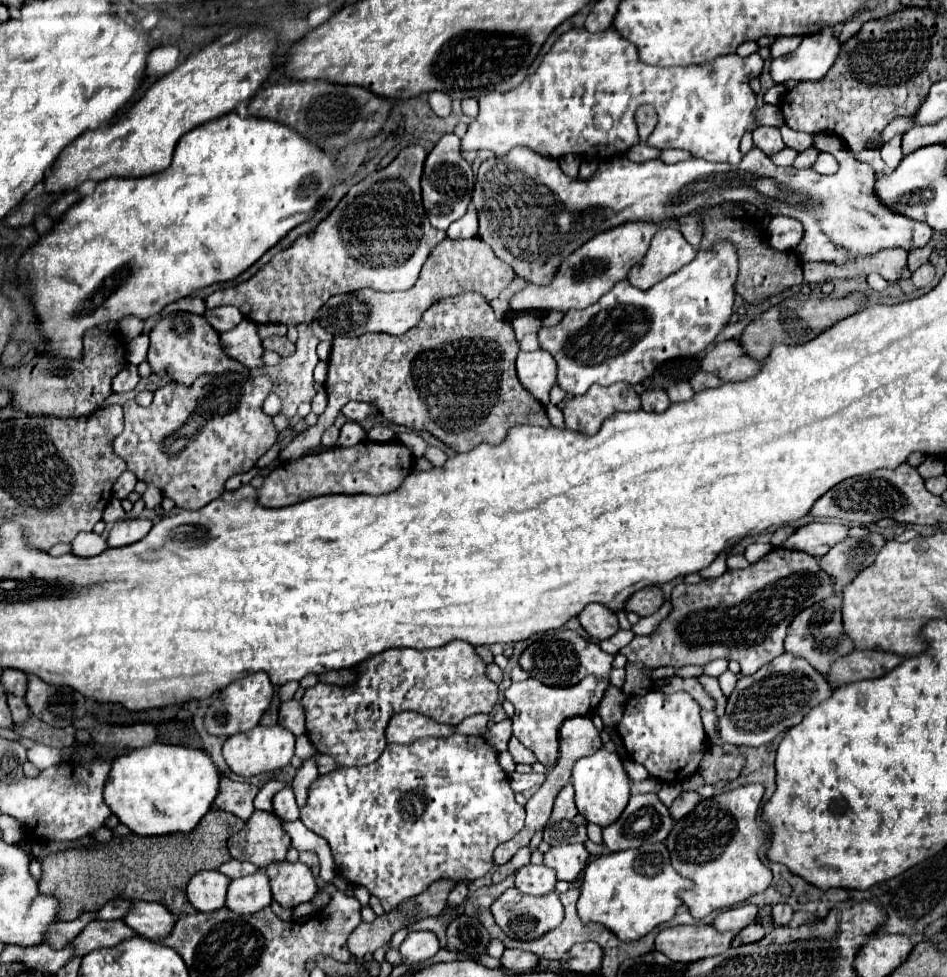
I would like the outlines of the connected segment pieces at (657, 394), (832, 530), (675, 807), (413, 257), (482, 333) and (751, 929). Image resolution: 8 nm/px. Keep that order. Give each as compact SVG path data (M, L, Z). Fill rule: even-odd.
M649 389L639 395L641 397L641 409L645 411L665 411L669 407L669 397L663 389Z
M809 523L799 527L785 543L785 549L805 551L813 557L823 557L833 545L849 537L849 525L843 523Z
M683 793L683 795L679 795L679 797L673 801L673 805L669 807L671 817L673 817L675 821L681 819L681 817L685 817L685 813L689 813L689 809L693 809L699 799L701 799L701 797L699 797L697 793Z
M405 147L389 167L353 185L311 235L277 253L249 281L209 295L207 309L235 305L253 323L299 325L311 323L315 311L333 295L365 287L383 293L413 287L431 249L447 237L429 223L423 209L419 183L425 159L423 147Z
M465 293L461 297L451 297L449 301L439 301L429 307L421 321L409 329L405 335L385 335L385 333L367 333L359 339L335 337L329 357L329 373L325 381L325 391L329 397L327 409L319 415L317 423L307 431L299 433L281 453L279 459L295 459L307 451L319 447L321 435L327 427L333 425L335 417L349 401L375 403L381 415L395 425L409 427L415 431L429 431L447 447L457 453L471 451L479 443L497 445L509 427L525 423L549 427L545 407L527 393L515 373L515 357L519 353L519 343L513 335L509 323L499 321L489 307L489 303L479 293Z
M759 923L747 925L747 927L741 929L741 931L737 933L737 937L733 939L733 947L745 945L745 943L755 943L755 941L759 941L761 937L765 937L765 929L763 929Z

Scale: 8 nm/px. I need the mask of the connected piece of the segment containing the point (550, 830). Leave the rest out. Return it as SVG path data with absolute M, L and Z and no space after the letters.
M567 783L557 799L551 813L551 819L547 821L543 829L543 841L549 845L569 845L569 843L585 843L587 821L579 815L575 801L573 801L573 785Z

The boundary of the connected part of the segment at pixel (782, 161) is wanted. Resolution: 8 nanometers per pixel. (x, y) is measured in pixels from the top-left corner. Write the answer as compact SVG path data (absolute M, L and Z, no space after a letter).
M785 147L781 153L773 155L773 159L777 161L777 165L791 165L795 161L795 157L797 157L797 151L791 149L791 147Z

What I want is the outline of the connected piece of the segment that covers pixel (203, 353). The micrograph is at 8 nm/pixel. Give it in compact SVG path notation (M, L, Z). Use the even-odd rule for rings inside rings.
M185 311L169 313L153 327L149 337L151 337L151 345L149 345L147 360L139 365L141 377L150 376L151 369L153 369L153 373L169 375L175 383L191 385L201 373L223 373L223 371L249 373L247 367L229 359L221 351L217 331L207 323L207 319L203 315L193 315L193 313L185 313Z

